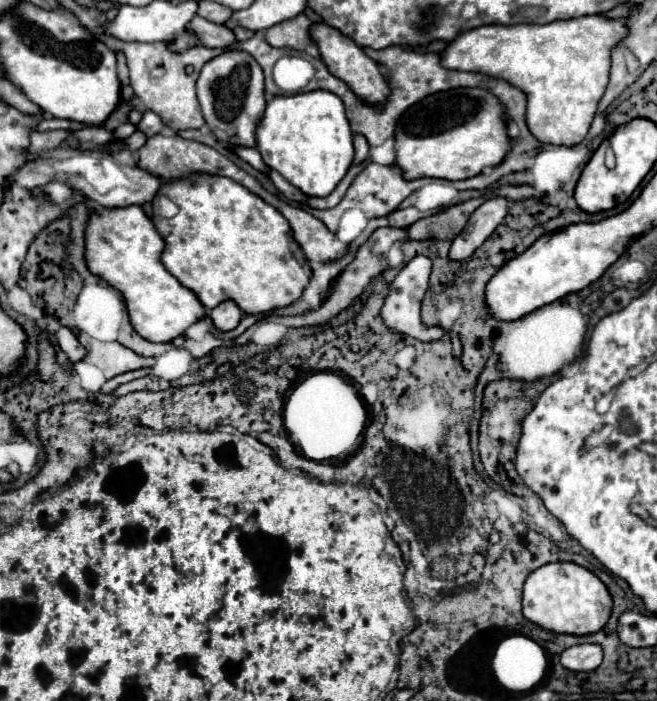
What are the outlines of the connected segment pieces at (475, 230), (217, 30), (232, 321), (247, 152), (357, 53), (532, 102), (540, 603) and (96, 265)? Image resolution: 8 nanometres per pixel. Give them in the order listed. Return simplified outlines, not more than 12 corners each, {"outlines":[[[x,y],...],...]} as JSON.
{"outlines":[[[507,198],[485,200],[451,244],[467,260],[503,224]],[[195,16],[185,32],[201,46],[229,48],[235,36],[223,24]],[[225,300],[211,310],[217,330],[233,330],[243,312]],[[235,148],[243,162],[255,170],[267,172],[257,148]],[[309,28],[321,60],[361,100],[381,104],[387,80],[349,36]],[[625,20],[479,26],[451,70],[527,96],[543,144],[575,146],[609,82]],[[573,562],[533,570],[523,616],[593,634],[611,616],[605,584]],[[137,204],[93,210],[89,272],[125,296],[139,336],[171,342],[205,316],[161,264]]]}

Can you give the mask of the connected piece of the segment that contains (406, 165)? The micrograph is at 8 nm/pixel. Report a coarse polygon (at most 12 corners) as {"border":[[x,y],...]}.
{"border":[[437,92],[395,126],[405,180],[465,180],[511,148],[499,100]]}

